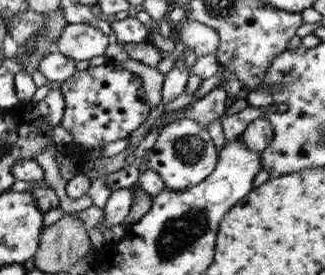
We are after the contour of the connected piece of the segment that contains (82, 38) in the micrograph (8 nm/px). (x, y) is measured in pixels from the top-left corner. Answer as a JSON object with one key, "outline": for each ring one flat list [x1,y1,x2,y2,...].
{"outline":[[68,23,58,41,57,51,78,61,104,55,109,38,102,31,85,23]]}

